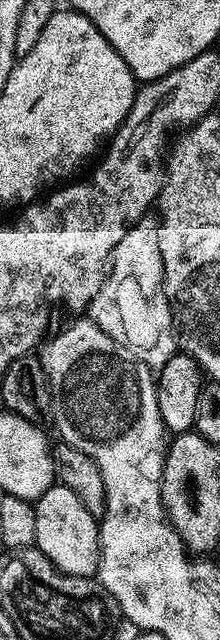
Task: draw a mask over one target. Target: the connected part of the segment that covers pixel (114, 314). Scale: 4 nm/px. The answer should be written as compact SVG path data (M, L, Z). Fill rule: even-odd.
M154 225L132 226L131 231L117 244L109 273L101 292L91 302L89 318L99 325L119 346L124 346L135 358L140 358L152 371L158 372L177 353L175 323L171 321L171 305L163 294L163 261L159 247L159 232Z

